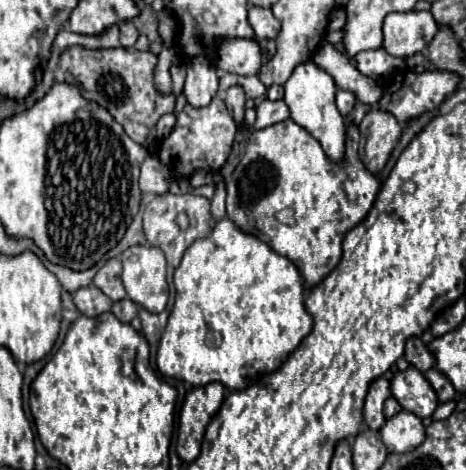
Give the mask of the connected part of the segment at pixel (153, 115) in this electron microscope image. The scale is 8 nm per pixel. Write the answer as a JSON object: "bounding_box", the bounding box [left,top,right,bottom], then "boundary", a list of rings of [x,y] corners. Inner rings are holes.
{"bounding_box":[60,46,174,144],"boundary":[[[80,46],[68,48],[60,56],[60,70],[74,76],[80,94],[86,100],[92,100],[106,108],[114,120],[124,128],[124,132],[136,142],[146,144],[146,138],[150,130],[156,126],[158,118],[166,112],[174,112],[174,94],[160,94],[154,82],[154,70],[156,70],[158,58],[152,52],[140,52],[140,50],[86,50]]]}

